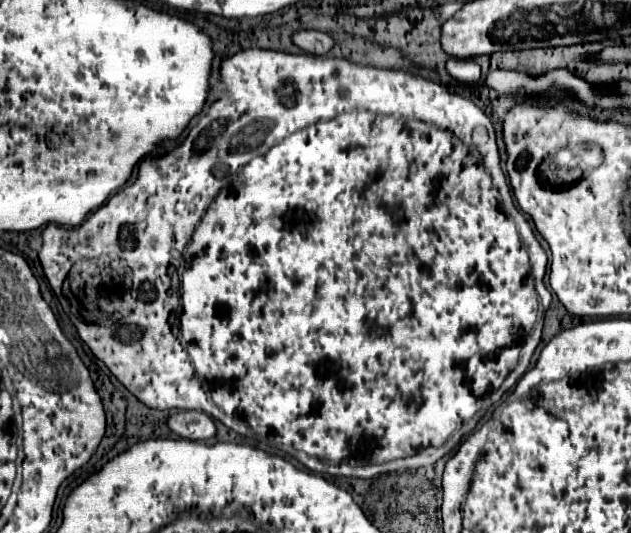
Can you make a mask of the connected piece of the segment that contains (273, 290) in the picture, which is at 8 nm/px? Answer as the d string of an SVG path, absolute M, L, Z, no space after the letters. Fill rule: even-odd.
M245 49L245 51L239 51L239 53L235 53L235 55L233 55L233 57L227 57L227 59L225 59L225 61L223 61L223 63L221 63L221 69L219 69L219 77L221 77L221 81L223 81L223 85L225 85L225 91L223 91L223 93L221 93L221 97L219 97L219 99L215 99L215 101L213 101L213 103L211 103L211 105L209 105L209 107L207 107L207 109L205 109L205 111L203 111L203 113L201 113L201 115L199 115L199 117L197 117L197 119L195 119L195 121L193 121L193 125L191 125L191 127L189 127L189 131L187 131L187 135L185 135L185 137L183 137L183 139L181 139L181 143L177 143L177 145L175 145L175 147L173 147L173 149L169 149L169 151L165 151L165 155L149 155L149 157L145 157L145 159L143 159L143 161L141 161L141 163L139 163L139 167L137 167L137 173L135 173L135 177L133 177L133 179L131 179L131 181L129 181L129 183L127 183L127 185L125 185L125 187L123 187L123 189L119 189L119 191L117 191L117 193L115 193L115 195L113 195L113 197L111 197L111 199L109 199L109 201L107 201L107 203L105 203L105 205L103 205L103 207L99 207L99 209L97 209L97 211L93 211L93 213L91 213L91 215L89 215L89 217L87 217L87 219L85 219L85 221L83 221L83 223L81 223L81 225L77 225L77 227L61 227L61 225L53 225L53 223L49 223L49 225L47 225L47 227L45 227L45 229L43 229L43 233L41 233L41 237L43 237L43 247L41 247L41 251L39 251L39 259L41 259L41 265L43 265L43 271L45 271L45 275L47 275L47 280L48 280L48 282L49 282L49 284L50 284L50 286L51 286L51 289L52 289L52 291L53 291L53 293L54 293L54 295L55 295L55 296L56 296L56 298L57 298L57 300L58 300L58 301L59 301L59 303L60 303L60 304L61 304L61 306L62 306L62 308L63 308L63 310L64 310L64 311L65 311L65 312L66 312L66 313L67 313L67 314L68 314L68 315L69 315L69 317L77 317L77 316L75 316L75 315L72 315L72 314L70 314L70 313L69 313L69 312L70 312L70 308L71 308L71 305L70 305L70 303L69 303L69 300L68 300L68 299L67 299L67 297L66 297L66 296L65 296L65 295L64 295L64 294L63 294L63 291L62 291L62 286L63 286L63 281L65 281L65 277L67 277L67 273L69 273L69 269L71 269L71 267L73 267L73 263L75 263L75 261L79 261L79 259L85 259L85 257L99 257L99 255L103 255L103 253L117 253L117 255L119 255L119 257L121 257L121 259L125 259L125 261L127 261L127 265L129 265L129 267L131 267L131 269L133 269L133 287L131 287L131 295L133 295L133 299L135 299L135 301L137 301L137 303L135 303L135 309L133 309L133 313L131 313L131 315L129 315L129 319L127 319L127 323L123 323L123 327L121 327L121 329L117 329L117 327L115 327L115 329L109 329L109 327L107 327L107 331L101 331L101 329L87 329L87 323L85 323L85 321L83 321L83 319L71 319L71 321L73 321L73 325L75 325L75 327L77 327L77 333L79 333L79 337L81 337L81 339L83 339L83 341L85 341L85 343L87 343L87 347L89 347L89 349L91 349L91 351L93 351L93 355L95 355L95 357L97 357L97 359L101 359L101 361L103 361L103 363L105 363L105 365L107 365L107 367L109 367L109 371L111 371L111 373L113 373L113 375L115 375L115 377L117 377L117 379L119 379L119 381L121 381L121 383L123 383L123 385L125 385L125 387L127 387L127 389L129 389L129 391L131 391L131 393L133 393L133 395L135 395L135 397L137 397L137 399L139 399L139 401L143 401L143 403L145 403L145 405L147 405L147 407L151 407L151 409L161 409L161 411L169 411L169 409L179 409L179 411L203 411L203 413L207 413L207 415L211 415L211 417L215 417L215 419L219 419L219 421L221 421L221 423L223 423L223 425L227 425L227 427L229 427L229 429L233 429L233 431L237 431L237 427L233 427L233 419L229 419L229 415L231 415L231 417L235 417L235 419L241 419L241 421L243 421L243 423L245 423L245 425L247 425L247 427L249 427L249 429L251 429L251 431L253 431L253 437L255 437L255 439L259 439L259 441L261 441L261 443L265 443L265 445L269 445L269 447L275 447L275 445L277 445L277 447L279 447L279 449L285 449L285 451L287 451L287 453L289 453L289 455L291 455L291 457L295 457L295 459L297 459L297 461L299 461L299 463L301 463L301 465L305 465L305 467L307 467L307 469L309 469L309 471L313 471L313 469L315 469L315 473L317 473L317 471L319 471L319 473L329 473L329 475L331 475L331 476L343 476L343 477L354 477L354 478L357 478L357 477L361 477L361 479L369 479L369 477L375 477L375 475L381 475L381 473L387 473L387 471L399 471L399 469L419 469L419 467L425 467L425 465L433 465L433 463L437 463L437 461L439 461L439 459L441 459L441 457L445 457L445 455L449 455L449 453L451 453L451 451L453 451L453 449L455 449L455 445L457 445L457 443L460 443L460 441L461 441L461 440L462 440L462 439L463 439L463 438L464 438L464 437L465 437L465 436L467 436L467 435L469 435L469 434L471 434L471 433L472 433L472 432L473 432L473 431L474 431L474 429L475 429L475 428L476 428L476 426L477 426L477 423L478 423L478 421L479 421L479 419L480 419L480 415L479 415L479 414L477 414L477 415L475 415L475 413L477 413L477 411L479 411L479 409L481 409L481 407L483 407L483 397L485 397L485 395L487 395L487 393L489 393L489 391L491 391L491 392L490 392L490 393L489 393L489 394L488 394L488 395L487 395L487 396L486 396L486 397L485 397L485 400L486 400L486 401L488 401L488 403L487 403L487 405L495 405L495 404L497 404L497 403L499 403L499 402L500 402L500 400L501 400L501 398L502 398L502 397L503 397L503 395L504 395L504 394L505 394L505 393L507 393L507 392L508 392L508 391L510 391L510 390L511 390L511 389L512 389L512 388L513 388L513 387L514 387L514 386L515 386L515 384L516 384L516 383L517 383L517 381L518 381L518 380L519 380L519 379L520 379L520 378L521 378L521 377L522 377L522 376L523 376L523 375L524 375L524 373L525 373L525 372L526 372L526 371L527 371L527 370L528 370L528 367L529 367L529 365L530 365L530 361L531 361L531 358L532 358L532 356L533 356L533 354L534 354L534 351L535 351L535 347L537 347L537 345L539 345L539 341L541 341L541 325L543 325L543 321L541 321L541 319L543 319L543 313L545 313L545 309L547 309L547 307L549 307L549 301L551 301L551 293L549 293L549 291L547 291L547 289L545 289L545 285L543 285L543 275L545 275L545 267L547 267L547 253L545 253L545 249L543 249L543 247L541 247L541 245L539 245L539 241L537 241L537 239L535 239L535 233L533 233L533 229L531 229L531 225L529 225L529 223L527 223L527 219L525 219L525 217L523 217L523 215L521 215L521 213L519 213L519 211L517 211L517 209L515 209L515 205L513 205L513 201L511 201L511 191L509 191L509 185L507 185L507 183L505 183L505 175L503 175L503 169L501 169L501 155L499 155L499 147L497 147L497 137L495 137L495 129L493 129L493 123L491 123L491 121L489 121L489 119L487 119L487 115L485 115L485 113L483 113L483 111L481 111L481 109L479 109L479 107L477 107L477 105L475 105L475 103L473 103L473 101L469 101L469 99L465 99L465 97L459 97L459 95L451 95L451 93L449 93L449 91L447 91L447 89L445 89L445 87L441 87L441 85L437 85L437 83L433 83L433 81L427 81L427 79L421 79L421 77L413 77L413 75L411 75L411 73L405 73L405 71L389 71L389 69L375 69L375 67L369 67L369 65L353 65L353 63L349 63L349 61L345 61L345 59L329 59L329 57L313 57L313 55L289 55L289 53L281 53L281 51L267 51L267 49ZM197 207L207 207L207 209L205 209L205 215L203 215L203 217L201 217L201 219L199 219L199 213L197 213ZM179 251L181 251L181 267L175 267L175 269L177 269L177 279L179 279L179 287L181 287L181 311L177 311L177 306L178 306L178 299L179 299L179 297L178 297L178 296L177 296L177 291L173 291L173 289L171 289L171 279L169 279L169 275L167 275L167 269L169 269L169 267L171 267L171 265L173 265L173 263L175 263L175 261L177 261L177 257L179 257ZM393 419L421 419L421 421L409 421L409 427L407 427L407 423L401 423L401 421L397 421L397 423L393 423Z

